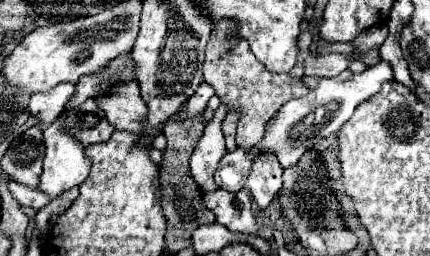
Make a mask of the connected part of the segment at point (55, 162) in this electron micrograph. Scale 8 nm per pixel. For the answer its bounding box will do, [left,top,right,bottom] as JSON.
[39,117,89,199]

